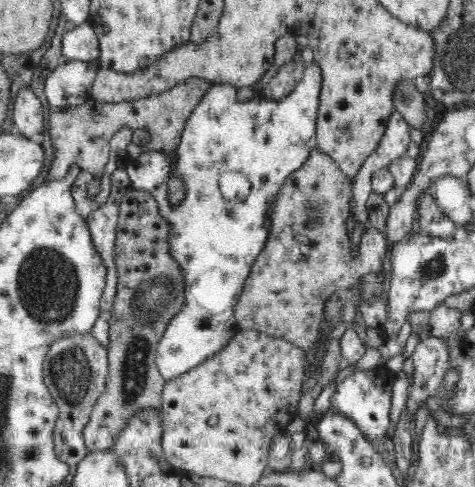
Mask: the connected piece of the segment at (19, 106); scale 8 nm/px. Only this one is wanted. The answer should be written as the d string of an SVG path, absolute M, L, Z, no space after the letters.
M31 88L20 90L12 104L14 128L26 138L40 139L44 128L44 110Z

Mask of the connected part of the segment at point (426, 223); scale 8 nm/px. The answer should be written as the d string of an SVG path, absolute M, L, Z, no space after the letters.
M424 190L418 198L419 230L433 237L452 239L456 224L434 201L431 190Z

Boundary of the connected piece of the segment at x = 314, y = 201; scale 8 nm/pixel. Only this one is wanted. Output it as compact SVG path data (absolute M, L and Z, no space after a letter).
M315 147L298 170L292 172L283 182L276 195L274 208L270 208L270 227L267 230L266 246L253 262L246 278L242 294L234 307L237 328L264 331L268 335L288 339L296 343L306 353L314 343L323 318L323 308L329 296L339 288L352 288L360 276L368 272L380 272L387 266L388 241L382 232L364 234L360 242L360 252L354 258L350 252L350 240L346 234L346 218L350 214L353 198L352 179L341 171L341 167L325 151Z

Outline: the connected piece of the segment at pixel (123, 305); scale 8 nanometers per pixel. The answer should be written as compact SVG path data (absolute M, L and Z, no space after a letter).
M130 189L125 192L125 198L120 202L120 211L117 218L117 230L114 240L115 268L118 269L118 286L115 287L115 298L111 304L110 312L110 342L107 343L107 376L103 394L99 396L91 411L90 421L83 431L83 441L88 452L110 449L121 437L133 419L143 413L161 412L162 392L165 380L155 363L158 341L165 333L165 328L170 319L178 314L182 306L182 272L178 265L167 254L167 234L169 226L163 220L158 210L155 199L143 189Z

